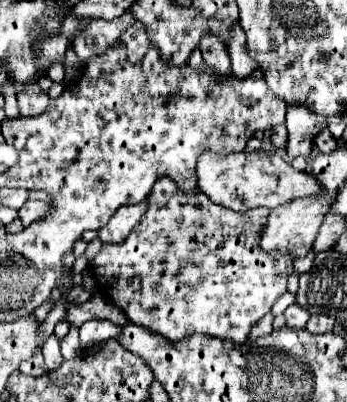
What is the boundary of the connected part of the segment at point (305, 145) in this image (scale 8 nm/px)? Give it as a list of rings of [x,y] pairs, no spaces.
[[[289,106],[287,114],[287,154],[289,158],[309,158],[313,148],[313,138],[327,126],[327,120],[319,114],[313,114],[311,110],[305,110],[305,106]]]

